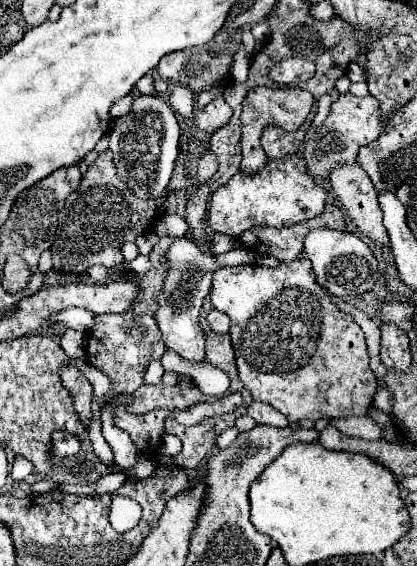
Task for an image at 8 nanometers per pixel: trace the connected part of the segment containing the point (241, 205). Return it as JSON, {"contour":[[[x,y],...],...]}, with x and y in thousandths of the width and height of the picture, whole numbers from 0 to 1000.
{"contour":[[[705,270],[671,284],[643,284],[638,295],[609,309],[571,302],[542,327],[504,348],[504,369],[494,380],[499,405],[513,412],[542,412],[571,419],[600,401],[700,401],[719,390],[748,387],[777,373],[787,337],[777,337],[748,313],[734,309],[729,284]]]}

